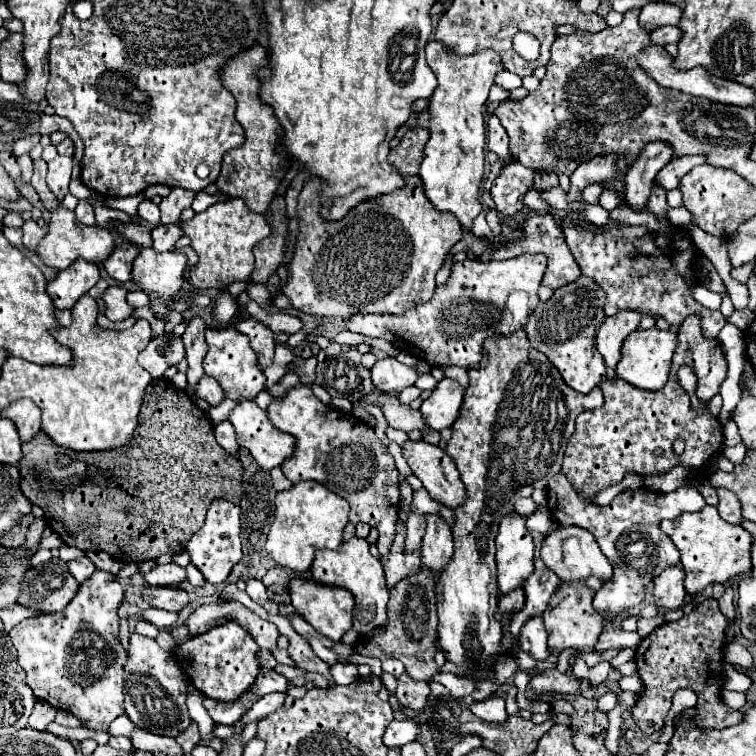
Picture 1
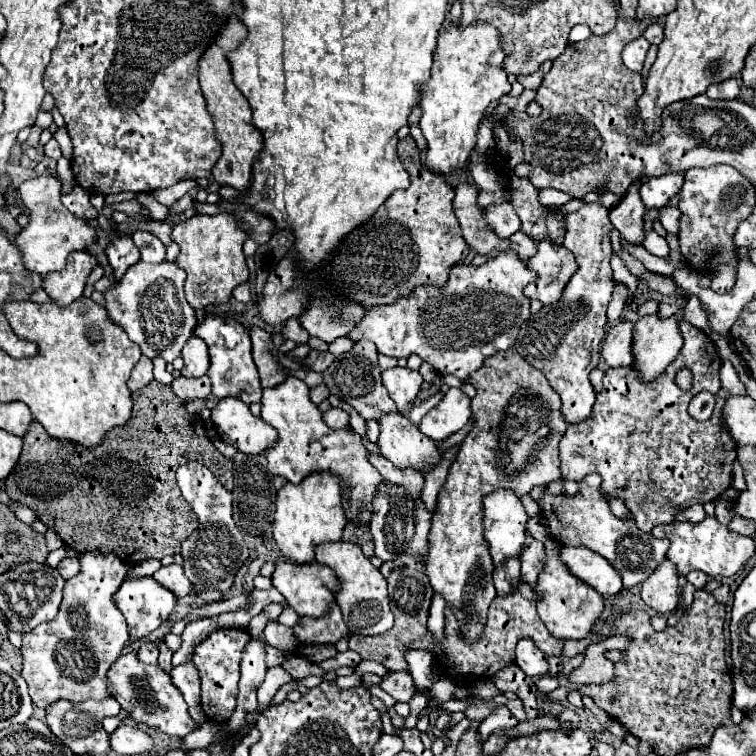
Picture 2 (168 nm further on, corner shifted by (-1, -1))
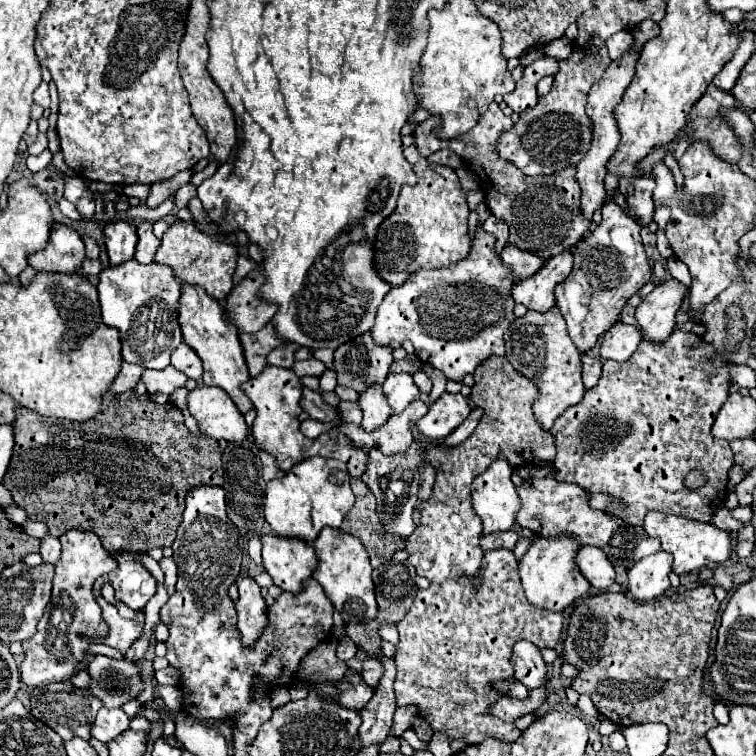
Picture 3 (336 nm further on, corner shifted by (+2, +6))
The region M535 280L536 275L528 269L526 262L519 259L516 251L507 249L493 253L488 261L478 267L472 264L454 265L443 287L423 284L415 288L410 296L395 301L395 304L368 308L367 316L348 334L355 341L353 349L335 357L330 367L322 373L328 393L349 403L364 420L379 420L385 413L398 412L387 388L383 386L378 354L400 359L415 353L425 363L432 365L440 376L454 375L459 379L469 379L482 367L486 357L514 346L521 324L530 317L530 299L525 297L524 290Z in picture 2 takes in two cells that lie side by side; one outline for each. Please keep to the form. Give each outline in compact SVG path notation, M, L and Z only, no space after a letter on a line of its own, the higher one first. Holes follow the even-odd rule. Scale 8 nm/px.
M507 249L496 252L478 267L472 264L454 265L443 287L423 284L415 288L410 296L395 301L395 304L368 308L367 316L351 330L348 337L355 342L361 338L371 340L378 354L397 359L408 358L415 353L425 363L432 365L440 376L454 375L459 379L469 379L482 367L486 357L514 346L521 324L530 317L530 299L525 297L524 290L535 280L535 273L528 269L526 262L519 259L516 251Z
M361 338L351 351L335 357L323 374L328 393L349 403L364 420L379 420L385 413L398 412L394 401L383 386L382 369L379 367L378 352L373 341Z

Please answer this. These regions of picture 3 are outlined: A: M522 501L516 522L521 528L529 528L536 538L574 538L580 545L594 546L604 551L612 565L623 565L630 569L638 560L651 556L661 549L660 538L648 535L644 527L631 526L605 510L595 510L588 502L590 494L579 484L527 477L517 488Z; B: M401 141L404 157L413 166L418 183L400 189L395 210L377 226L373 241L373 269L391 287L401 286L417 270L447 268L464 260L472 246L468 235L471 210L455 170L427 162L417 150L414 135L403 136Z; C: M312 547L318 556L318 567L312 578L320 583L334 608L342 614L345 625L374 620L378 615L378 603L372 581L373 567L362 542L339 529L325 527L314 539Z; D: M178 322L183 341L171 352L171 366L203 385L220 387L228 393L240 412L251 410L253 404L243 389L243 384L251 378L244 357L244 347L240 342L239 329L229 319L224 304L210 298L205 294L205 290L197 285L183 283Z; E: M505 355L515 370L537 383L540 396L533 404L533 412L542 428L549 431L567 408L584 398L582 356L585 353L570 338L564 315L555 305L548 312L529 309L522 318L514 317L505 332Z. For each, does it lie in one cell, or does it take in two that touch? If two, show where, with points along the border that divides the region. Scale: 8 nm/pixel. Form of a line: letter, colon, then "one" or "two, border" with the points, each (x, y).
A: one
B: one
C: one
D: two, border (182, 341), (195, 352), (201, 361), (202, 373), (200, 381)
E: one

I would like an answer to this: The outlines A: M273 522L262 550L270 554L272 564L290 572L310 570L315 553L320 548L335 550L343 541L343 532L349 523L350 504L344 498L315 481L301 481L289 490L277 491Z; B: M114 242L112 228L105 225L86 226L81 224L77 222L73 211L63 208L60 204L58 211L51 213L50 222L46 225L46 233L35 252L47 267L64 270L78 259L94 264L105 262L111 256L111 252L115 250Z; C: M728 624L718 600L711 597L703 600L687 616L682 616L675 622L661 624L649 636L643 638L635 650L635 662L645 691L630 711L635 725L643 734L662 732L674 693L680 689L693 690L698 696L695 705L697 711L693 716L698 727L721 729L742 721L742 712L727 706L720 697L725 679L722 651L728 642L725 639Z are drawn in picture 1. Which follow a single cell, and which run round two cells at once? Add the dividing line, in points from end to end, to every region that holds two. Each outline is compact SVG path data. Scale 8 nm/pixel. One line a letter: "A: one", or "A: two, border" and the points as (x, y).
A: one
B: one
C: one

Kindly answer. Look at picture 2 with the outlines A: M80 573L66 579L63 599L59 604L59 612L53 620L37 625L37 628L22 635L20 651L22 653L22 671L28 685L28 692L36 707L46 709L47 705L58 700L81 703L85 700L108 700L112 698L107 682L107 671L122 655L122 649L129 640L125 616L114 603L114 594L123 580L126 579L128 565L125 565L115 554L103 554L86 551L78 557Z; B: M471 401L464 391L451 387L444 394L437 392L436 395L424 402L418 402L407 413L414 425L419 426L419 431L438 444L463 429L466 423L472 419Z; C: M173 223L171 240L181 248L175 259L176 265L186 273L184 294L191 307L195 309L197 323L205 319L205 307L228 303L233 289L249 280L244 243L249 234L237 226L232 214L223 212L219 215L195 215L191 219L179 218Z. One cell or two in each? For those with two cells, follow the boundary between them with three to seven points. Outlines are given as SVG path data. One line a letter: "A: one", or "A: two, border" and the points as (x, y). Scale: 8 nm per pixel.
A: one
B: two, border (444, 393), (437, 404), (420, 420), (418, 425)
C: one

